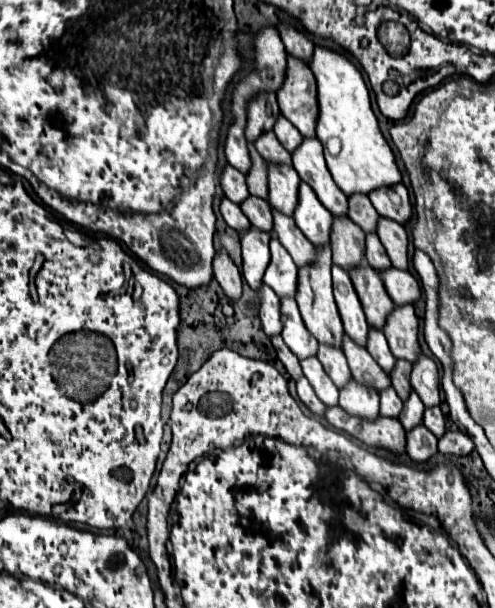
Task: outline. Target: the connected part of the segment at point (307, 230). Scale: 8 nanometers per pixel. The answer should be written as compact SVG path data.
M300 182L298 188L298 206L294 210L294 220L312 244L318 246L330 240L332 214L322 206L322 202L318 202L318 198L314 198L314 190L310 190L306 182Z

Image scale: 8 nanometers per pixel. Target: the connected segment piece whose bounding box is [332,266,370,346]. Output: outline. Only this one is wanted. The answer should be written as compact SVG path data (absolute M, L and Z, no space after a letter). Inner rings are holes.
M332 266L332 280L334 280L334 298L338 304L338 312L346 334L360 346L366 346L366 336L370 326L366 322L362 304L356 296L356 290L352 286L348 272L342 270L340 266Z

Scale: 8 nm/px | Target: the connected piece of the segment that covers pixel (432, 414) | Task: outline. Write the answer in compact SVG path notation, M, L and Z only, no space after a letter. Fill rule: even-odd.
M432 406L432 408L426 408L426 410L424 410L424 426L426 426L432 434L436 434L438 438L444 434L444 430L446 430L446 426L444 426L444 416L442 416L442 412L440 412L438 406Z

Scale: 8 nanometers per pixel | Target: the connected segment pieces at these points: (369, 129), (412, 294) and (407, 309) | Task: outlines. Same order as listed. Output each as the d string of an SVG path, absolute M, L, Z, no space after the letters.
M316 46L308 62L316 86L318 86L318 120L316 136L324 146L328 170L340 190L350 196L354 192L368 194L378 186L392 186L402 180L394 162L392 148L378 128L378 120L370 106L368 88L360 70L340 52L324 46Z
M394 266L380 272L382 282L394 300L394 304L412 304L422 296L416 278L408 270L398 270Z
M394 306L382 332L396 358L404 358L408 362L418 358L418 318L412 306Z

